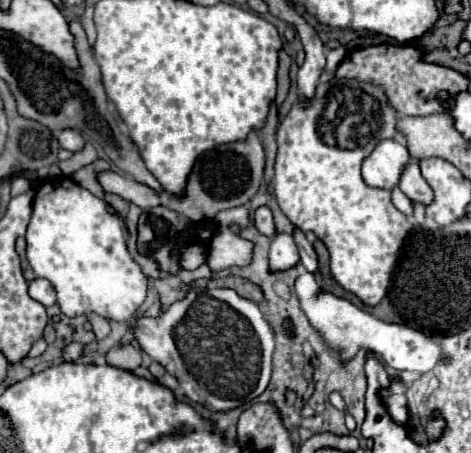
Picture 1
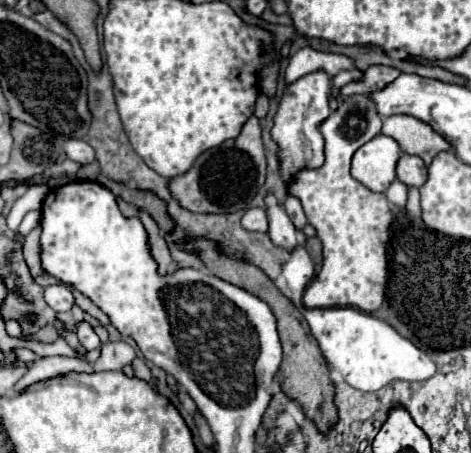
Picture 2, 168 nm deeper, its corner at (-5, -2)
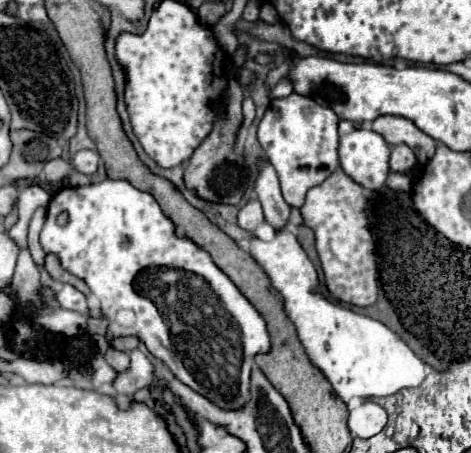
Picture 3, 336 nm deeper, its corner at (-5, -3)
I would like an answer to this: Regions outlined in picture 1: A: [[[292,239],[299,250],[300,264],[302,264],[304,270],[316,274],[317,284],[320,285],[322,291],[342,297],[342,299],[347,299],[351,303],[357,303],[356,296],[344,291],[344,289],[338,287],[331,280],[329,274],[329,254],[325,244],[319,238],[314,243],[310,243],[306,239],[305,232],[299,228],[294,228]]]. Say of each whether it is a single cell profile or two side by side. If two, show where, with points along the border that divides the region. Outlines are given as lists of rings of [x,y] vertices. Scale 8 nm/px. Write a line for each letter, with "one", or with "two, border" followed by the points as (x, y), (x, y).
A: two, border (312, 243), (317, 259), (316, 273)

